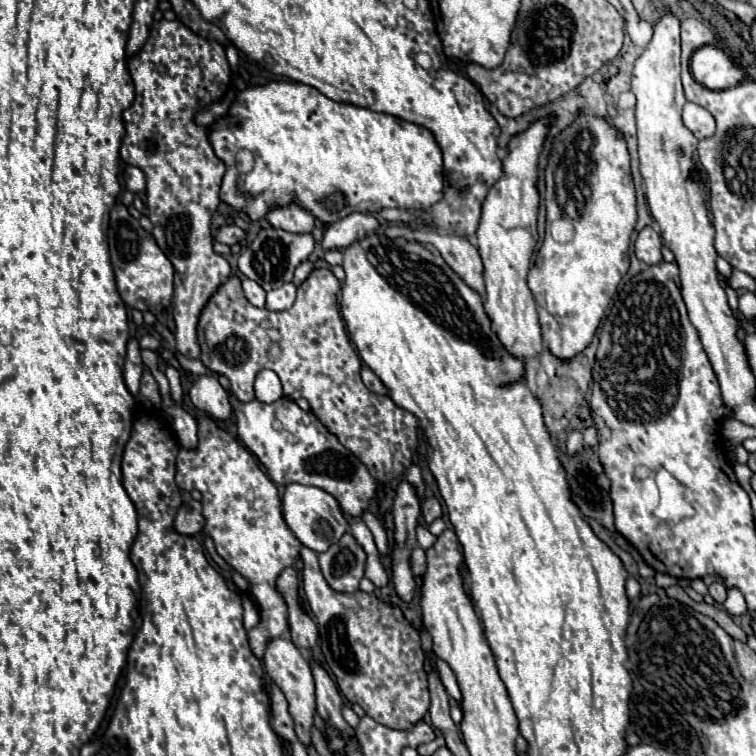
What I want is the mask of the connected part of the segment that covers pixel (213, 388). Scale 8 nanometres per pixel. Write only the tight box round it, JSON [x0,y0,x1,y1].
[190,375,232,421]

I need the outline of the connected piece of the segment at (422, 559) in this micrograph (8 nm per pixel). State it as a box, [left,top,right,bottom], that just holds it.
[412,547,426,575]

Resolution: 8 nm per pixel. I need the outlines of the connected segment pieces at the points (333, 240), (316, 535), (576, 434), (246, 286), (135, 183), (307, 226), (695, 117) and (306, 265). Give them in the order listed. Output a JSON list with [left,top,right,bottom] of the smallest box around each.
[[322,213,378,251],[282,483,348,553],[566,431,584,455],[242,279,266,307],[124,167,146,193],[266,201,314,233],[682,103,716,139],[292,261,314,285]]

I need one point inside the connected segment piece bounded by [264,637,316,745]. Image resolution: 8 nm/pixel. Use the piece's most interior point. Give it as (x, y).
(283, 661)

